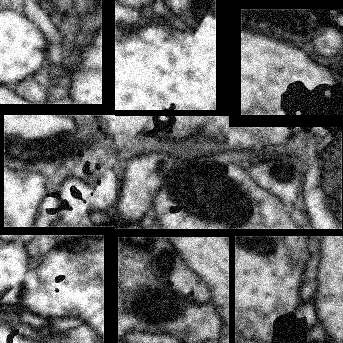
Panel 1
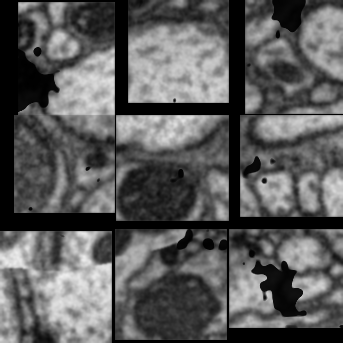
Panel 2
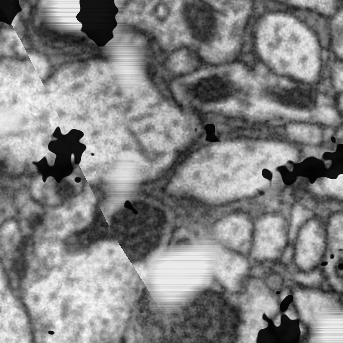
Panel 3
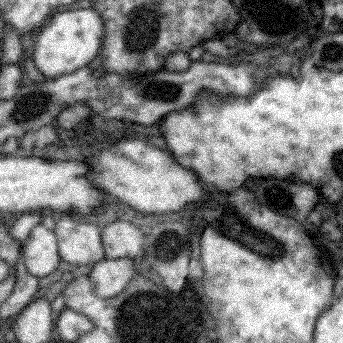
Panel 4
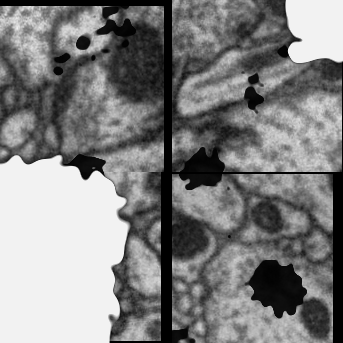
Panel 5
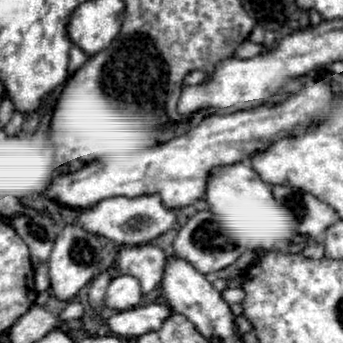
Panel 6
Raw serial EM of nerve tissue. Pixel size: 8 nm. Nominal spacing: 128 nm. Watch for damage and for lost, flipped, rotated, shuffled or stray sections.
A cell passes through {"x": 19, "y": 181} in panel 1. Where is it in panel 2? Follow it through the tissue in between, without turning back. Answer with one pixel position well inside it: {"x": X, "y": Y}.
{"x": 340, "y": 186}

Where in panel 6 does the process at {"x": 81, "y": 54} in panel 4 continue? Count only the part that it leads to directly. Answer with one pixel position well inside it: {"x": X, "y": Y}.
{"x": 96, "y": 24}

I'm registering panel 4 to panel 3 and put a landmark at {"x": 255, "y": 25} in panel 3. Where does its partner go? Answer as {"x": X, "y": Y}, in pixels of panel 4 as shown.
{"x": 89, "y": 23}

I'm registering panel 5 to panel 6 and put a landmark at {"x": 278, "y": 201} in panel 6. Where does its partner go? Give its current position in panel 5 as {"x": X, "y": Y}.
{"x": 257, "y": 209}

